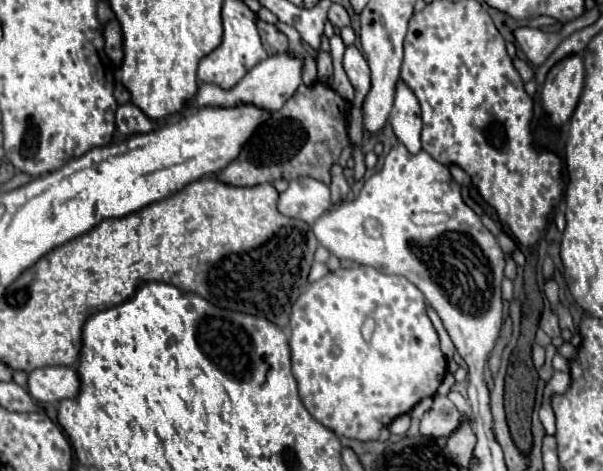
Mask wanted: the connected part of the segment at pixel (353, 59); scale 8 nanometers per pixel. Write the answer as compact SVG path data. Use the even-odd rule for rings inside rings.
M346 45L342 65L344 65L344 71L346 71L350 83L356 91L354 105L362 107L362 101L364 101L368 89L370 89L370 67L368 67L364 55L354 45Z

